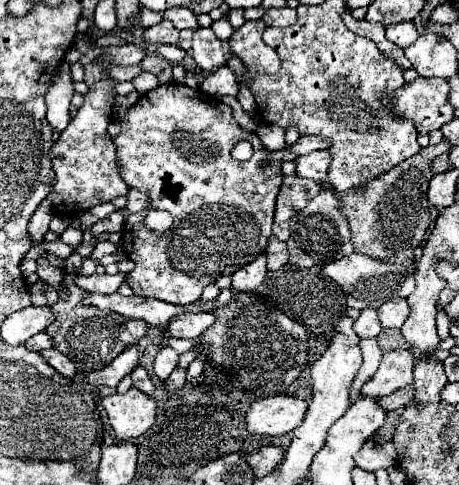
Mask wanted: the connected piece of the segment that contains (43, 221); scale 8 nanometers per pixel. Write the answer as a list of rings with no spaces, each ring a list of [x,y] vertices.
[[[43,201],[37,211],[31,217],[31,225],[29,225],[29,235],[33,241],[43,241],[47,229],[49,229],[49,221],[53,217],[53,203],[51,201]]]

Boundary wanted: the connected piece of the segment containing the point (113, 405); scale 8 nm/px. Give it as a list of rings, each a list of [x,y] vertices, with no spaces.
[[[131,387],[127,393],[113,393],[101,399],[109,423],[119,441],[131,441],[143,435],[155,423],[155,399]]]

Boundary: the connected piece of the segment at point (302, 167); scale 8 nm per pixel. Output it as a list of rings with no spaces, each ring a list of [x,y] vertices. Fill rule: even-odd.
[[[313,151],[309,155],[297,157],[297,161],[295,161],[297,171],[295,173],[299,177],[323,183],[323,179],[327,177],[329,163],[331,163],[331,153],[329,151]]]

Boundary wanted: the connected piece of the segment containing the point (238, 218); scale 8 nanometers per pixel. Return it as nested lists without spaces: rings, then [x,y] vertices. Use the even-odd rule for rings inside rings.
[[[167,83],[139,97],[133,109],[127,111],[123,129],[115,139],[117,165],[123,181],[131,189],[141,189],[149,197],[149,207],[143,213],[129,215],[121,229],[121,247],[135,261],[135,269],[127,275],[127,285],[141,297],[155,297],[175,305],[189,305],[201,299],[207,285],[219,277],[233,275],[259,257],[271,237],[275,199],[283,181],[281,161],[271,161],[271,151],[263,147],[255,133],[245,131],[235,119],[233,109],[203,91],[187,85]],[[239,141],[249,141],[255,149],[249,161],[233,161],[231,149]],[[149,209],[163,209],[173,215],[173,227],[159,235],[145,229],[143,219]]]

